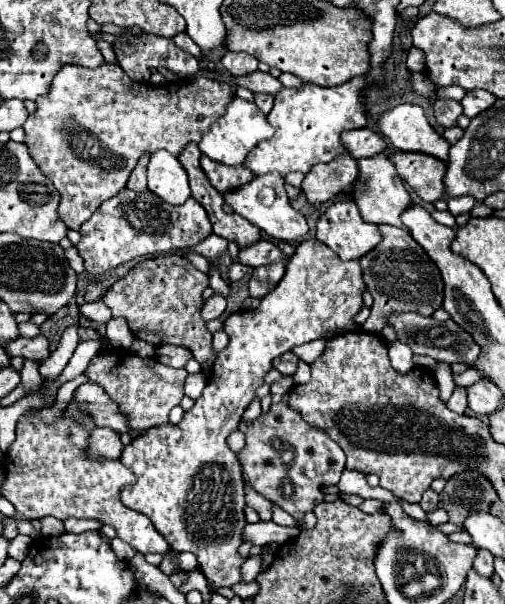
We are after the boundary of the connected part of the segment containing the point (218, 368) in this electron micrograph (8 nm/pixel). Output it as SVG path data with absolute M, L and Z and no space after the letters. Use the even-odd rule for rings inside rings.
M302 241L286 265L286 275L276 285L276 289L260 301L258 309L236 311L228 315L228 319L224 321L224 331L230 337L230 343L222 353L218 353L210 371L212 375L208 375L208 383L200 399L196 399L194 407L184 413L182 421L178 425L160 425L156 429L148 429L146 435L134 437L132 443L124 447L120 463L136 473L136 485L128 485L122 489L122 503L134 511L144 513L172 549L196 553L200 571L214 585L232 587L234 583L238 583L240 565L244 563L244 559L238 555L238 547L242 545L242 527L246 525L244 481L238 455L230 451L226 443L228 435L238 429L242 413L246 411L248 403L256 399L256 389L264 383L266 373L272 369L272 361L306 341L332 339L346 333L348 327L356 325L354 317L362 309L364 291L366 285L362 281L358 261L342 261L322 241Z

